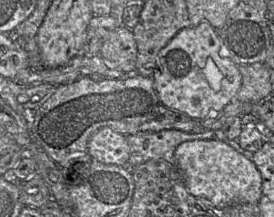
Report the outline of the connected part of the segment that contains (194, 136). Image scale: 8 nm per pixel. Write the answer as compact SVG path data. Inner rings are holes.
M166 129L130 135L127 139L130 145L129 166L134 168L158 158L174 163L176 148L186 141L202 140L202 134Z

